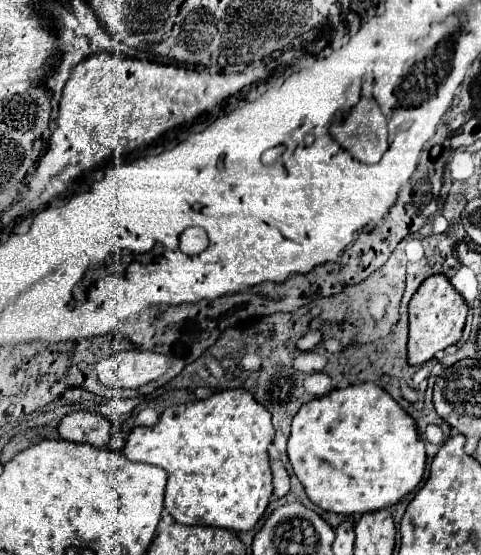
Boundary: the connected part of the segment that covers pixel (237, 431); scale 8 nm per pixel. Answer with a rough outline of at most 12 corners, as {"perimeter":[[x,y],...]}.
{"perimeter":[[244,390],[136,426],[186,526],[252,530],[272,496],[270,412]]}

